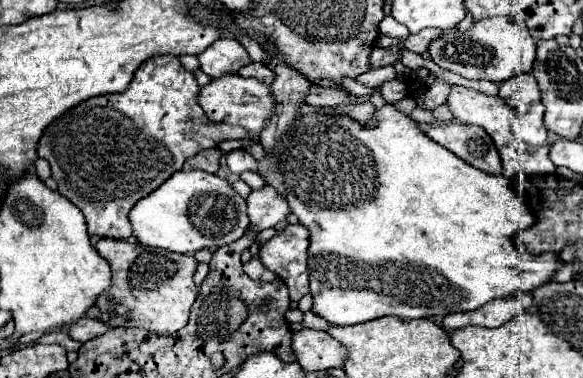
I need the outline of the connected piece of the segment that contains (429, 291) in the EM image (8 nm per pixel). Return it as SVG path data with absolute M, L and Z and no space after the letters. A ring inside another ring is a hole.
M384 104L380 110L374 112L372 126L360 126L356 120L348 116L334 116L334 114L326 114L324 110L318 110L314 114L302 114L294 120L292 130L284 134L280 148L272 150L262 160L254 160L246 150L234 150L228 154L226 162L230 172L234 174L242 174L246 170L258 172L266 184L276 188L278 194L286 198L290 212L296 214L298 222L310 230L308 278L310 278L310 294L312 294L312 312L334 326L352 326L388 314L394 314L398 318L432 318L432 316L446 316L450 312L476 310L494 298L508 298L518 294L520 290L532 292L538 286L550 282L554 272L562 268L560 258L556 258L554 254L532 256L516 242L516 232L532 226L534 218L532 212L522 204L520 196L510 186L510 180L506 176L492 176L480 172L478 168L472 168L470 164L464 164L464 160L448 152L444 146L434 144L434 140L430 140L410 116L406 116L392 104Z

